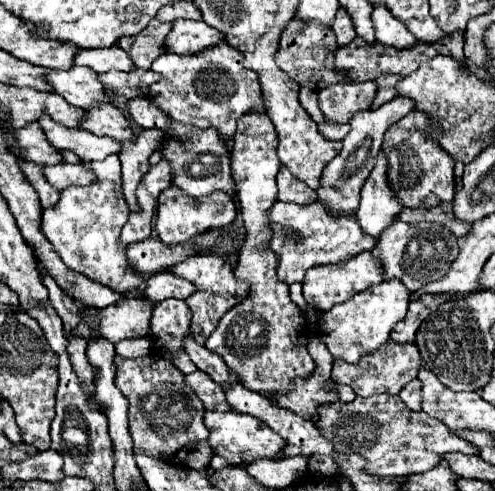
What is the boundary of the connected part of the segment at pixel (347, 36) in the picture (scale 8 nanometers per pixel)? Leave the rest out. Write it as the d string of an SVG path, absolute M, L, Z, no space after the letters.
M339 8L331 30L333 30L335 36L337 36L337 44L339 44L339 46L345 46L345 44L349 44L349 42L355 38L355 30L353 30L351 18L347 16L345 8Z

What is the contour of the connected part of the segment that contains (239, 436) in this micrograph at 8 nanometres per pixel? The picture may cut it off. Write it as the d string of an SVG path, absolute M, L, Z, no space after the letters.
M205 412L205 426L209 430L209 444L215 448L215 454L221 454L223 458L229 460L231 466L245 466L253 460L259 458L273 458L275 452L283 448L281 436L277 436L267 424L261 420L249 416L249 414L239 414L239 412Z

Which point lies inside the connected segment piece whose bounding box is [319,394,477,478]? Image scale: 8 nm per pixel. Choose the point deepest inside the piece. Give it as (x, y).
(395, 441)

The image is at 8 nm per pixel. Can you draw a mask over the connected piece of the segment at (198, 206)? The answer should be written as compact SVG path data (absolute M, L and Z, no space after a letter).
M175 188L175 192L163 192L159 196L155 232L159 240L165 244L185 244L195 234L227 226L233 218L235 218L235 204L231 196L227 196L227 192L213 192L203 198L187 198L179 188Z

